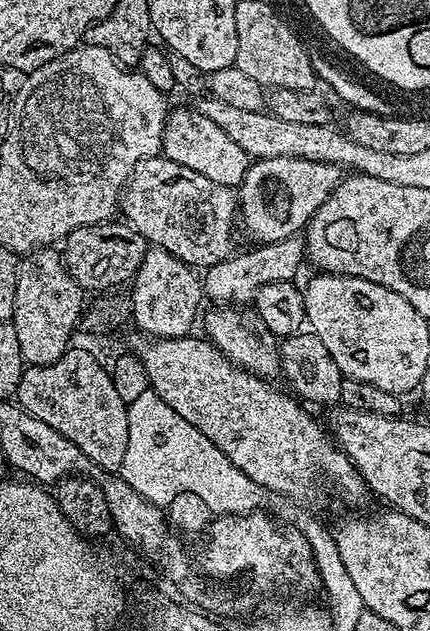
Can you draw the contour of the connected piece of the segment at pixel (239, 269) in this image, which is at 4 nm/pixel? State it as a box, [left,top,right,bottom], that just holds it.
[203,236,306,307]

